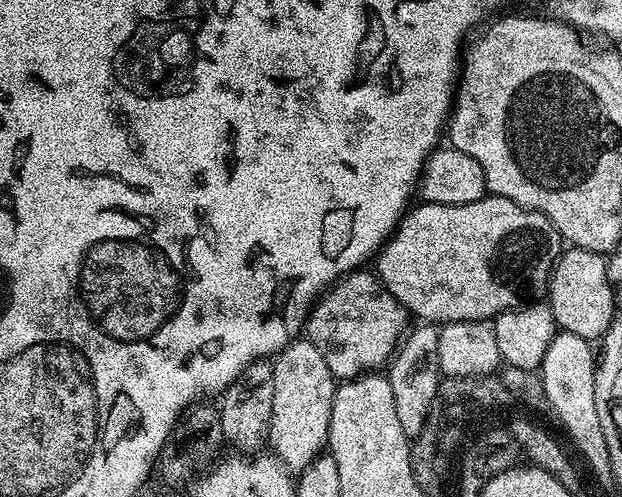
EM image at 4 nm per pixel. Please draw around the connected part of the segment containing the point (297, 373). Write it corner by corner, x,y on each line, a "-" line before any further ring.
307,339
292,341
272,361
274,379
274,411
268,420
268,445
271,456
285,469
299,475
314,459
325,452
332,400
337,378
332,376
322,351

